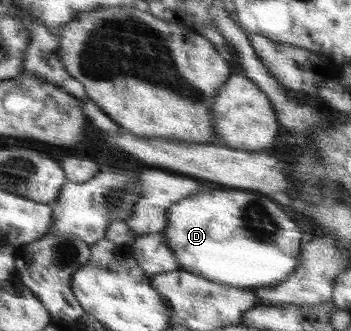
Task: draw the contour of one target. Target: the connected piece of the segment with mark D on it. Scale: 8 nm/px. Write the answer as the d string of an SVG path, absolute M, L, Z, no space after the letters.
M212 191L198 193L168 207L168 225L161 233L177 257L180 268L228 287L278 284L296 269L306 241L298 223L288 215L283 201L261 191Z

